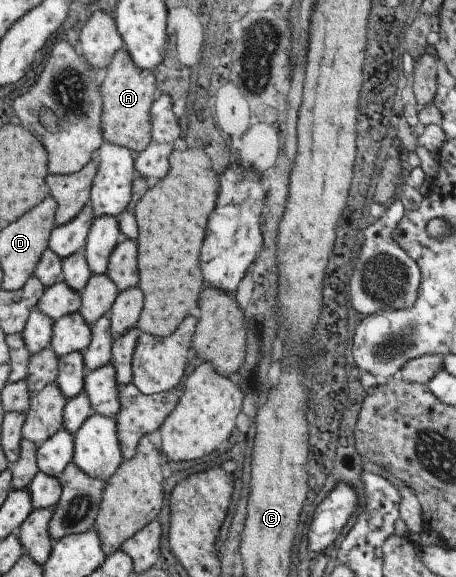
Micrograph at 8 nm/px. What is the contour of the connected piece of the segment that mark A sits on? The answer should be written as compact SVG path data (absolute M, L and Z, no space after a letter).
M120 49L106 67L104 81L100 84L102 103L101 130L104 141L118 147L126 147L133 153L146 149L150 141L150 103L154 97L154 75L152 70L138 69L130 61L128 53Z

